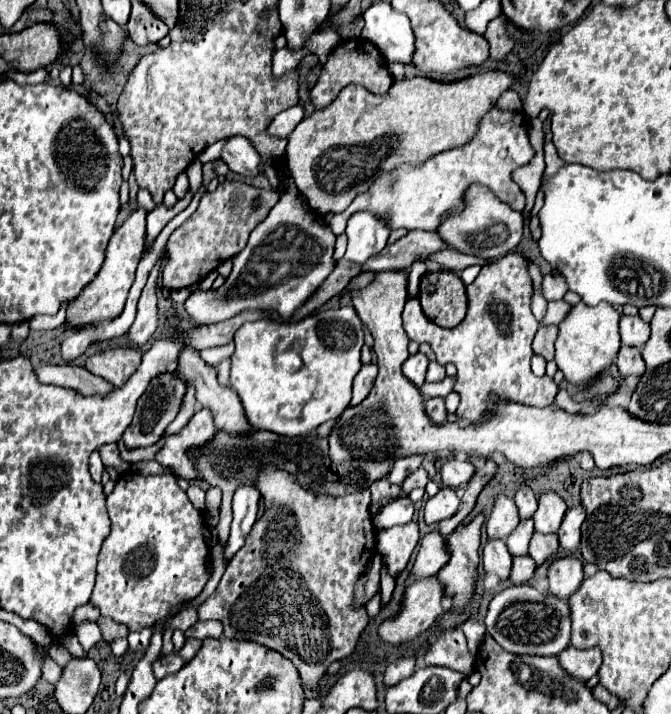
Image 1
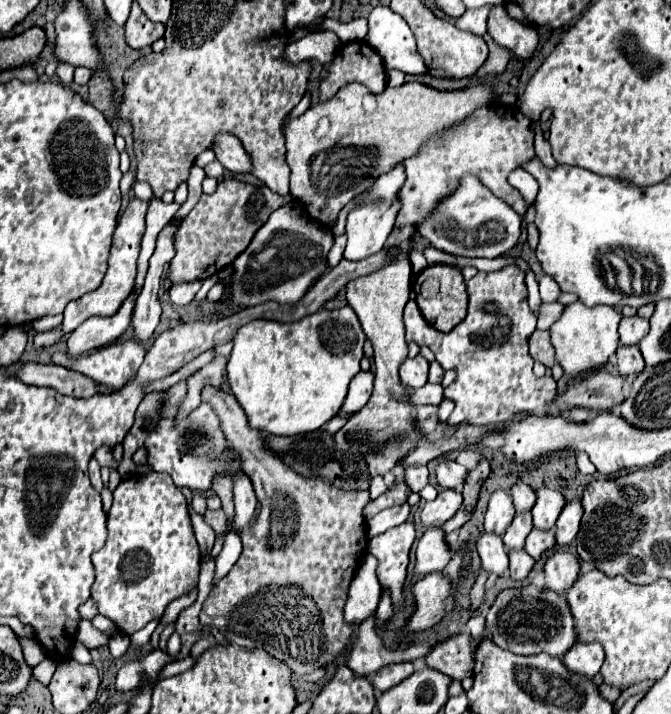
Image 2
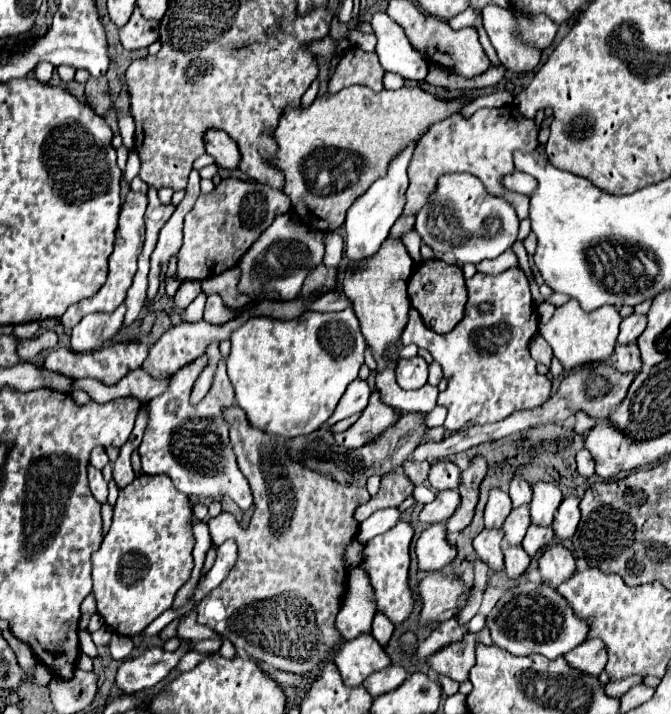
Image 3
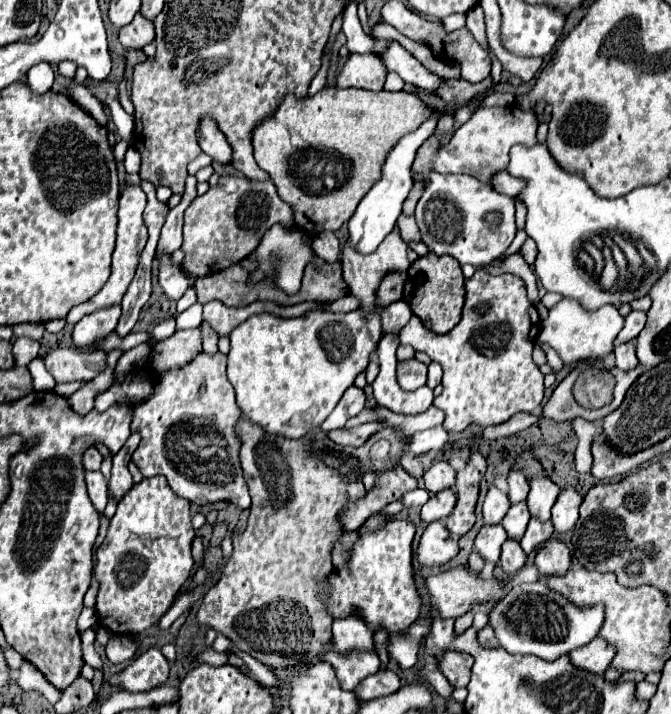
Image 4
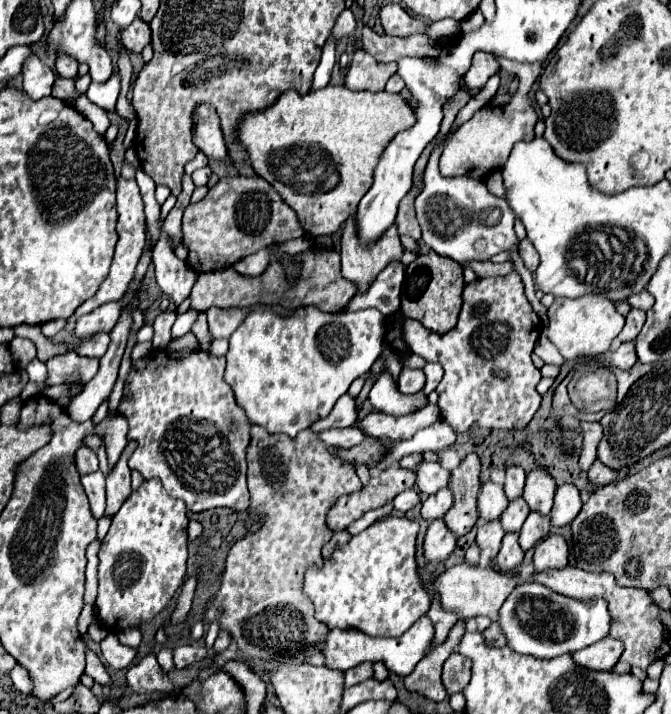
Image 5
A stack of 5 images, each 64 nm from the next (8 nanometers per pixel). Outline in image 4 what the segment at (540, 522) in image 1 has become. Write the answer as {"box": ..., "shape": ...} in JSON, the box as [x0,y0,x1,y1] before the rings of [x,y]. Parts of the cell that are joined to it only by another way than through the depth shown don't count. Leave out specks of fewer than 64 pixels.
{"box":[528,478,560,522],"shape":[[[534,478],[530,480],[530,494],[528,494],[528,508],[530,514],[542,522],[550,520],[550,510],[556,504],[560,488],[550,478]]]}

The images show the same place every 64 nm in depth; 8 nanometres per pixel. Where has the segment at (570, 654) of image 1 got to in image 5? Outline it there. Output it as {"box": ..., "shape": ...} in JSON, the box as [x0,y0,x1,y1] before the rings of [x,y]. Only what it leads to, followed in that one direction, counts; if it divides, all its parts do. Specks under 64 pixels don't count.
{"box":[572,638,622,670],"shape":[[[602,638],[596,644],[590,644],[588,648],[582,648],[580,652],[574,652],[572,658],[578,666],[588,670],[610,670],[622,652],[620,640],[614,638]]]}

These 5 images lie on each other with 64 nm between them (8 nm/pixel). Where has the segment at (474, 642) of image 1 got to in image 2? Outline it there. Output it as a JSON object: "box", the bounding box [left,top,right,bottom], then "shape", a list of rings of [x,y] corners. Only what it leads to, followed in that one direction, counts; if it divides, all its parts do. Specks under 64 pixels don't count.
{"box":[466,614,484,640],"shape":[[[480,614],[480,616],[472,616],[470,620],[468,620],[468,624],[466,624],[466,628],[470,631],[470,636],[472,636],[472,640],[482,640],[482,634],[484,634],[484,616]]]}

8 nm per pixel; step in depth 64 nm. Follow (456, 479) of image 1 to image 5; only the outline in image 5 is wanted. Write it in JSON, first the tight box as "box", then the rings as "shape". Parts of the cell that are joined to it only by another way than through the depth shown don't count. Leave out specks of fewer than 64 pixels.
{"box":[416,462,450,494],"shape":[[[422,462],[418,466],[416,488],[422,494],[436,494],[448,484],[450,484],[450,470],[446,470],[440,462]]]}

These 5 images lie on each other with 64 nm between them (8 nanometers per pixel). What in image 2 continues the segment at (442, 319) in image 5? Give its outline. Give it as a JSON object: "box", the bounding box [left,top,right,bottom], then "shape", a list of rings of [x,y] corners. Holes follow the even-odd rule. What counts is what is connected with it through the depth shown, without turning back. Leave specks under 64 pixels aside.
{"box":[412,264,468,332],"shape":[[[446,264],[430,266],[420,276],[416,276],[412,288],[416,290],[416,302],[422,316],[428,322],[432,322],[432,326],[438,328],[440,332],[450,332],[458,322],[464,320],[468,294],[466,294],[464,278],[458,268]],[[432,276],[440,280],[440,292],[434,298],[424,298],[420,294],[420,286],[424,280]]]}

